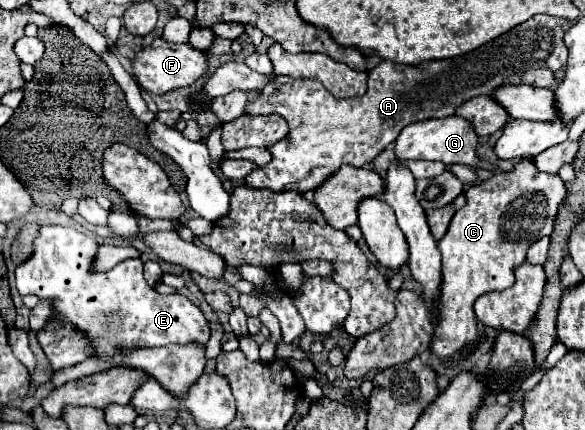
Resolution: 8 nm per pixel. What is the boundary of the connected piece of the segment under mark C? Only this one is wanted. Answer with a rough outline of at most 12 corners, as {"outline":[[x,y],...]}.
{"outline":[[532,158],[464,190],[442,252],[432,352],[476,340],[566,186]]}

